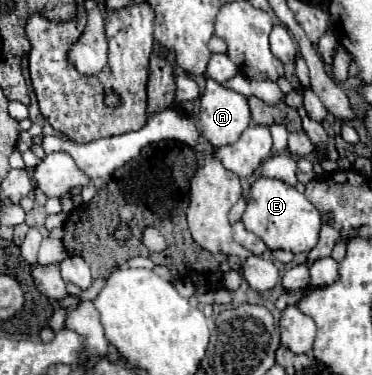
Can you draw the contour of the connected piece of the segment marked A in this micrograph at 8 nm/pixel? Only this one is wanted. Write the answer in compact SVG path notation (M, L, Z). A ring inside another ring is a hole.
M209 78L207 88L201 94L201 134L217 148L221 144L237 142L249 122L247 98Z

